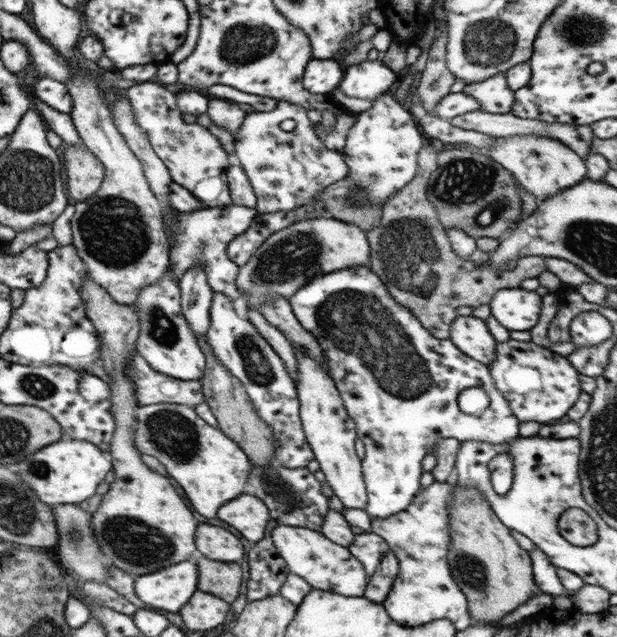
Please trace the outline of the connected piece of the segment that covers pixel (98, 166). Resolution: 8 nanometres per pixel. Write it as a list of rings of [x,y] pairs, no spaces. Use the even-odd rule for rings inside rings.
[[[83,144],[68,145],[64,152],[68,192],[75,202],[96,195],[105,176],[104,164]]]

